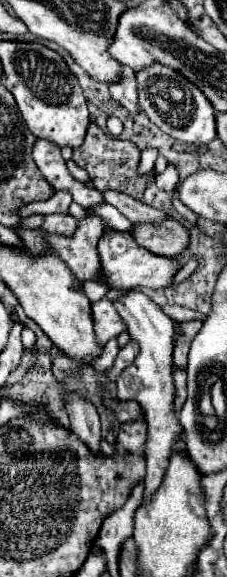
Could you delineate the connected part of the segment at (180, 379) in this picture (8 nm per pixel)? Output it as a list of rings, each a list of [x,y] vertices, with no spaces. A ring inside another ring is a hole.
[[[185,368],[175,370],[175,386],[177,386],[177,402],[175,402],[175,406],[179,410],[183,406],[183,402],[185,402],[185,398],[187,398],[187,372],[185,372]]]

